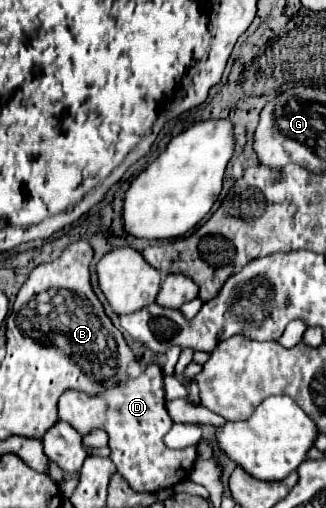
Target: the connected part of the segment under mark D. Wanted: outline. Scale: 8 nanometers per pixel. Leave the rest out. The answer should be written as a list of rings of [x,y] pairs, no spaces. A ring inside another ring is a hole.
[[[150,364],[138,378],[118,382],[116,388],[98,394],[96,398],[68,390],[60,396],[60,420],[72,424],[80,434],[88,434],[94,428],[104,428],[110,436],[110,458],[116,462],[120,476],[136,492],[158,492],[176,486],[186,480],[194,468],[196,448],[170,450],[162,438],[172,428],[172,418],[164,408],[162,370]]]

